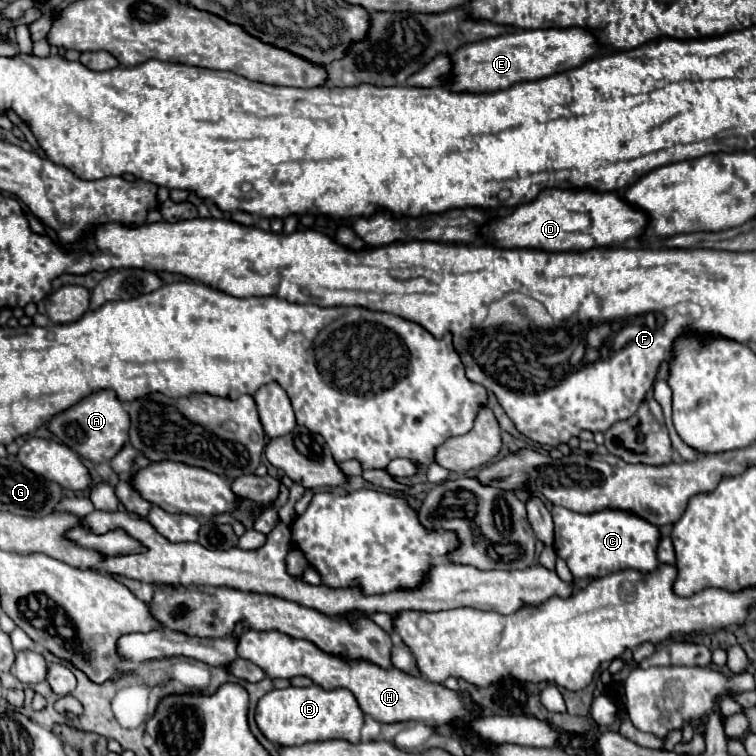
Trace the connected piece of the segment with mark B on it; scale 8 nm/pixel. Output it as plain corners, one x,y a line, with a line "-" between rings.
318,685
310,687
288,687
288,689
272,689
266,693
256,707
256,725
264,733
264,737
276,745
304,745
310,741
328,741
328,739
344,739
350,743
360,741
360,729
364,725
364,713
358,707
354,695
346,689
326,691

